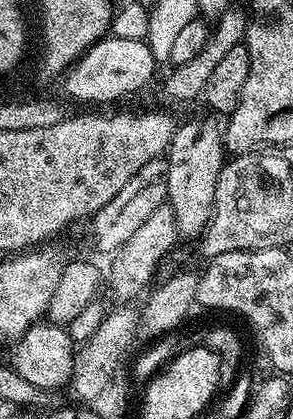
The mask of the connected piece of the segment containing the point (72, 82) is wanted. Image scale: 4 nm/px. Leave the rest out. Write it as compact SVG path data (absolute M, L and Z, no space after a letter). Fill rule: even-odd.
M105 36L93 44L67 74L63 75L64 90L76 102L116 102L123 94L140 90L158 69L156 57L145 40L122 40Z

